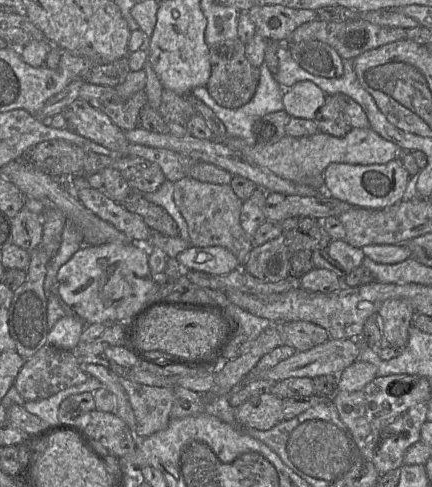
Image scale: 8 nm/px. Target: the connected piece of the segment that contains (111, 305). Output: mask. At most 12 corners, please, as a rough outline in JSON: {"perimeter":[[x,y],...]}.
{"perimeter":[[83,245],[56,293],[86,324],[125,323],[154,281],[146,246]]}

